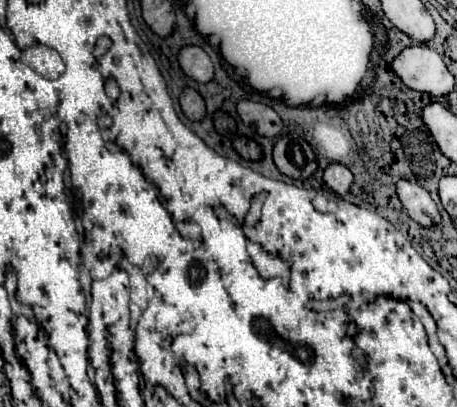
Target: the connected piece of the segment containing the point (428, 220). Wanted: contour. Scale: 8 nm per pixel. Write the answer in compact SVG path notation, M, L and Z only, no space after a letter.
M399 180L397 182L397 196L403 202L407 214L421 226L429 228L441 222L441 214L437 210L437 204L429 196L425 188L419 184L413 184L409 180Z

